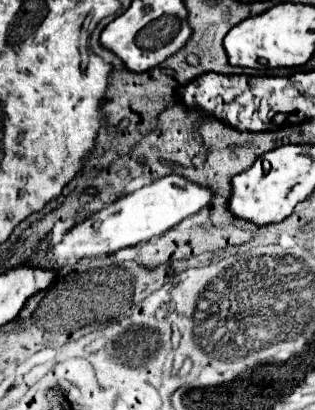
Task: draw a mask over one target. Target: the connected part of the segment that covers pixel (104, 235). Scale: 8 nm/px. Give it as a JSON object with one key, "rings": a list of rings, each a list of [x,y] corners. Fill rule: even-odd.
{"rings":[[[168,175],[158,181],[152,181],[150,185],[142,187],[130,195],[116,199],[102,211],[86,217],[84,221],[74,225],[58,245],[50,247],[48,253],[50,253],[52,261],[64,263],[68,259],[82,259],[82,257],[96,259],[100,255],[108,255],[108,253],[114,253],[124,247],[134,247],[138,243],[150,241],[152,237],[166,233],[176,223],[180,223],[182,219],[194,215],[204,205],[208,205],[210,199],[212,199],[210,189],[200,187],[184,177]]]}

